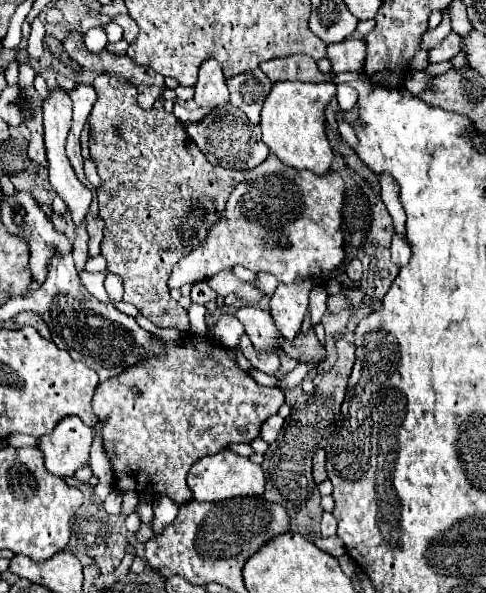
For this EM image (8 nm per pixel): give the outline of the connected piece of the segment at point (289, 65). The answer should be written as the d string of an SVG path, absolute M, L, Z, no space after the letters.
M290 55L280 59L270 59L260 65L260 69L272 79L272 81L284 81L284 79L298 79L298 81L330 81L334 73L320 73L316 67L316 61L312 57L302 55Z

